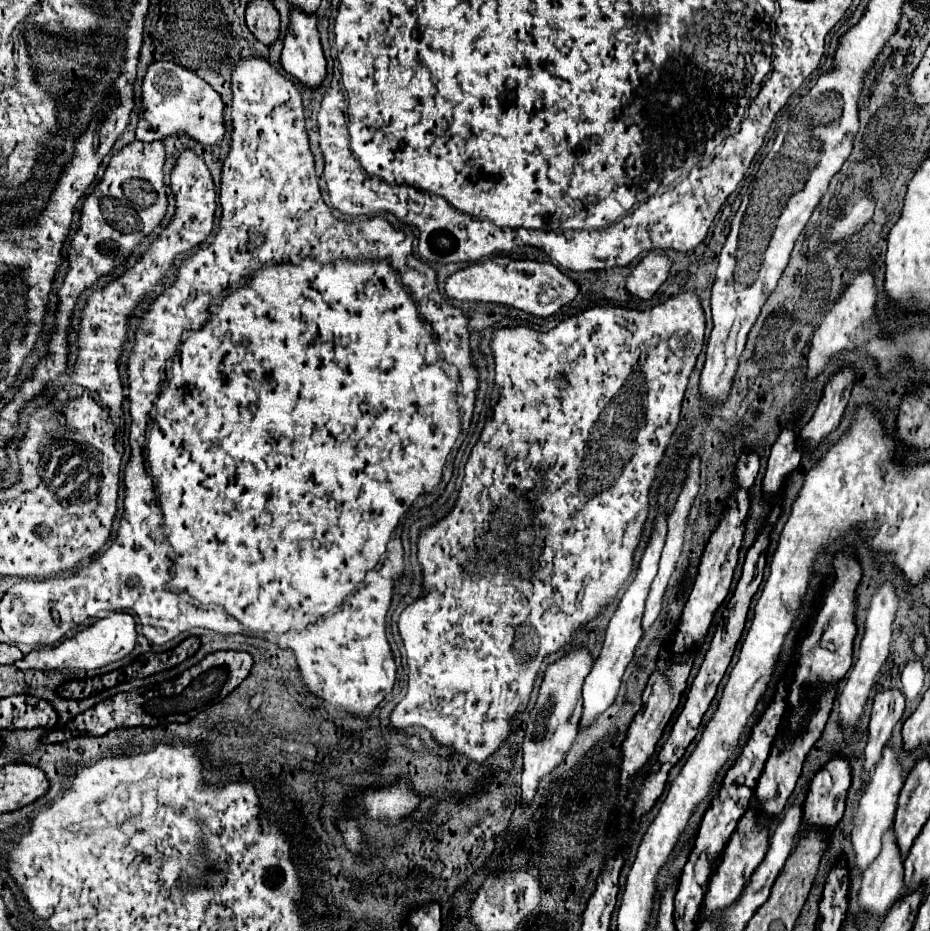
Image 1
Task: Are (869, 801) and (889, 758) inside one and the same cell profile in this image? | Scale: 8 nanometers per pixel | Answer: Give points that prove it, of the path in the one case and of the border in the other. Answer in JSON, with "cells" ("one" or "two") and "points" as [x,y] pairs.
{"cells":"one","points":[[881,780]]}

